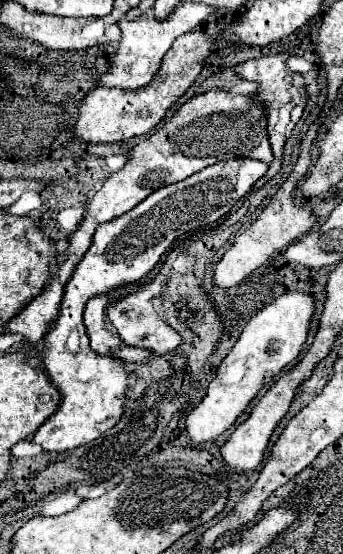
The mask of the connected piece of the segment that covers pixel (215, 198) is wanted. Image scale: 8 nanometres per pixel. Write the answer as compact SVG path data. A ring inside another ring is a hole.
M252 158L222 160L178 184L158 188L124 216L118 216L116 220L96 228L88 252L64 286L58 316L48 326L48 332L38 346L40 368L44 368L52 384L58 388L60 404L54 416L50 416L32 436L34 444L56 452L78 448L110 430L122 416L122 404L128 390L128 372L120 360L98 356L90 348L86 328L82 324L86 302L92 296L146 276L180 234L208 226L228 214L230 208L252 188L252 184L264 176L266 170L268 164Z

